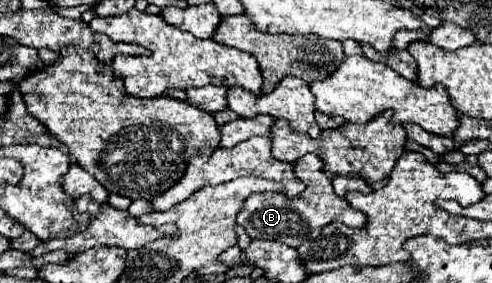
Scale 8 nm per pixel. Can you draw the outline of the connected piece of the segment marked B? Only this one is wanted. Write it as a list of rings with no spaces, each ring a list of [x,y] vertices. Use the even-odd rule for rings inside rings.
[[[307,153],[305,157],[297,159],[293,163],[293,169],[297,173],[297,179],[307,185],[307,189],[297,195],[297,197],[285,197],[281,193],[253,193],[245,199],[245,205],[241,207],[241,213],[237,213],[237,225],[245,227],[245,231],[253,239],[273,239],[281,241],[289,247],[297,247],[303,241],[309,241],[319,235],[323,225],[329,225],[333,221],[351,225],[351,227],[361,227],[365,223],[365,215],[353,209],[343,197],[339,197],[333,187],[331,179],[323,171],[323,161],[321,157]]]

